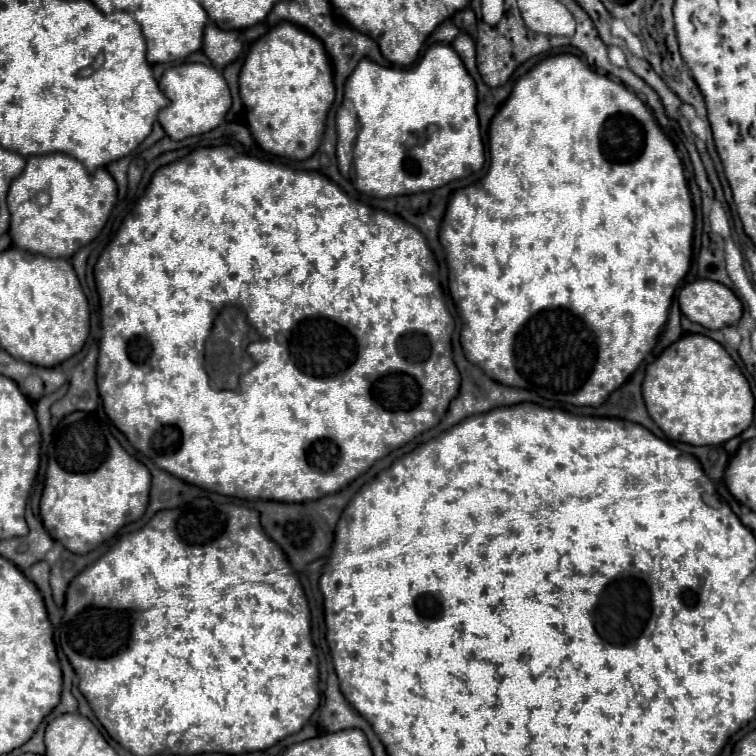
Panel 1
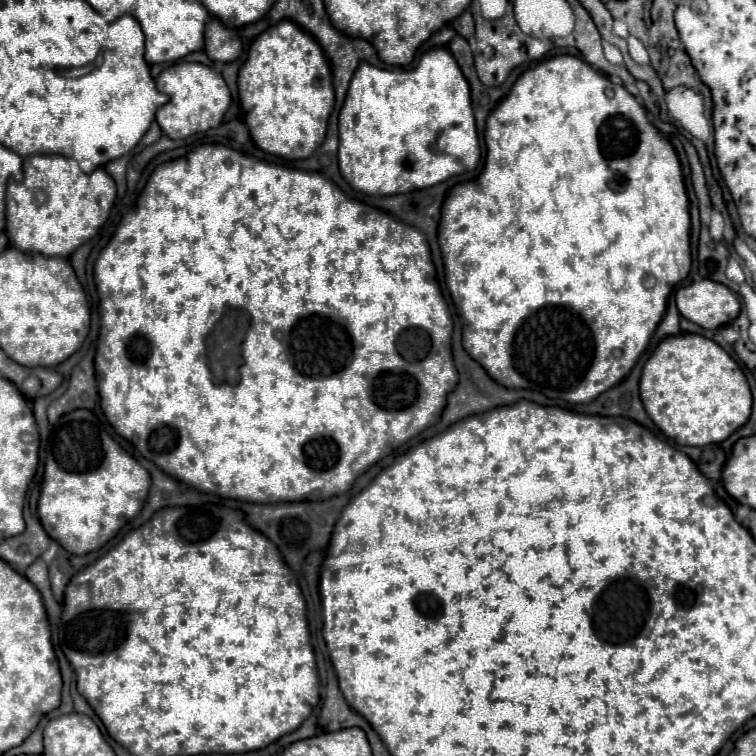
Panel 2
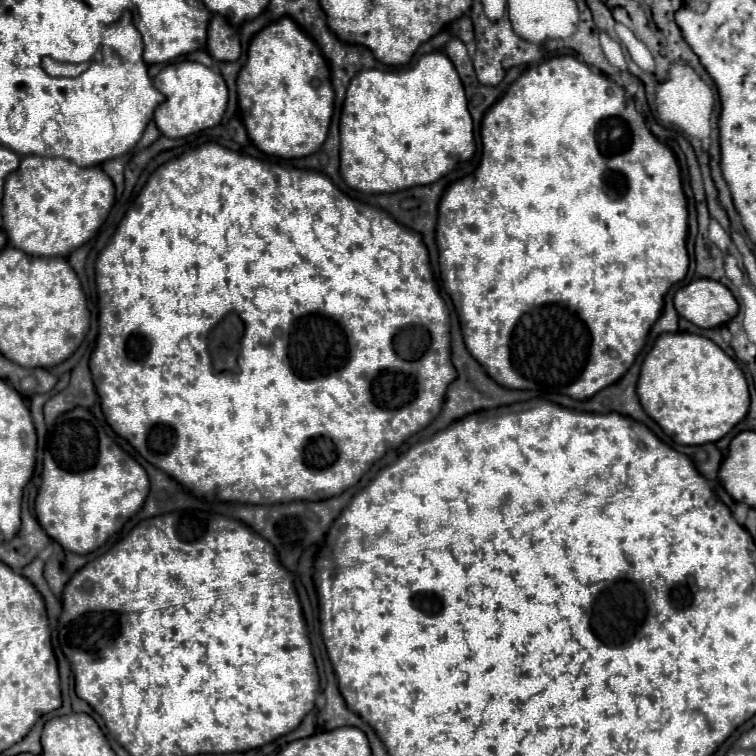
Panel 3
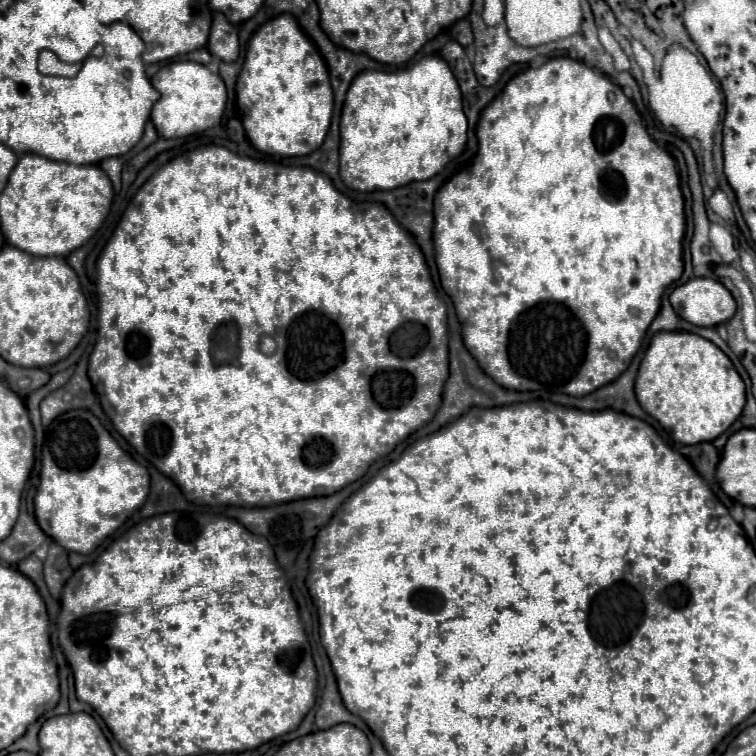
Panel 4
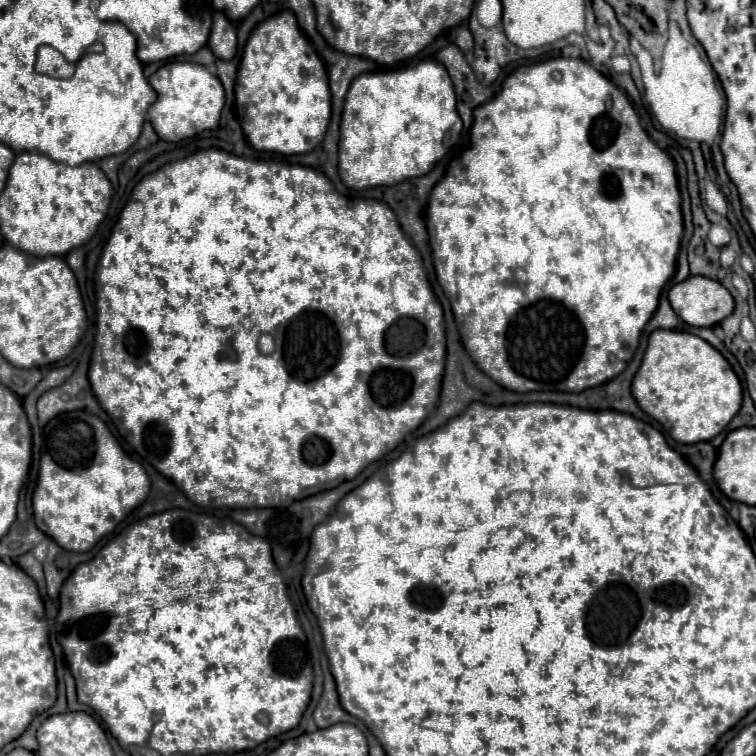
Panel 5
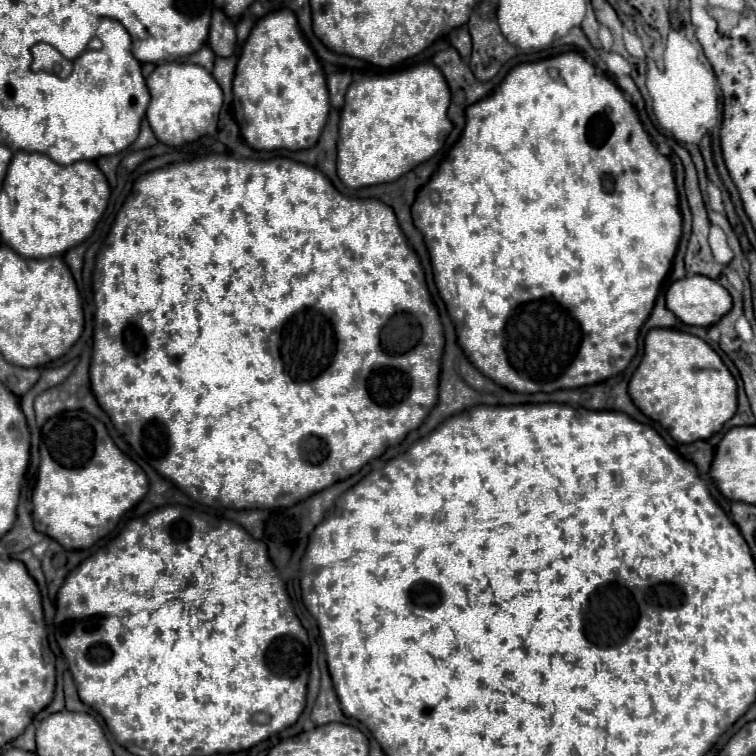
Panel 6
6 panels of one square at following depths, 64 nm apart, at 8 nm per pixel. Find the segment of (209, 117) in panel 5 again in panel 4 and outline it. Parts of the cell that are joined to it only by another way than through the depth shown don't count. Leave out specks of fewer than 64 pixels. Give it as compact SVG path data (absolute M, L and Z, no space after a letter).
M170 62L170 64L162 66L152 76L152 86L160 92L160 100L152 108L152 122L158 130L158 134L164 136L164 138L184 138L184 136L208 130L222 120L224 106L226 106L226 86L224 86L222 78L218 74L210 72L204 64L198 64L198 62Z

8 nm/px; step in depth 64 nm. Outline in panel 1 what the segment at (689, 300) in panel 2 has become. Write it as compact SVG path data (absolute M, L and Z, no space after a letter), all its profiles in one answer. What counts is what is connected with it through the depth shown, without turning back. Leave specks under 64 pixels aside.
M694 280L678 292L680 310L686 318L710 330L738 324L742 318L742 302L736 294L714 280Z

